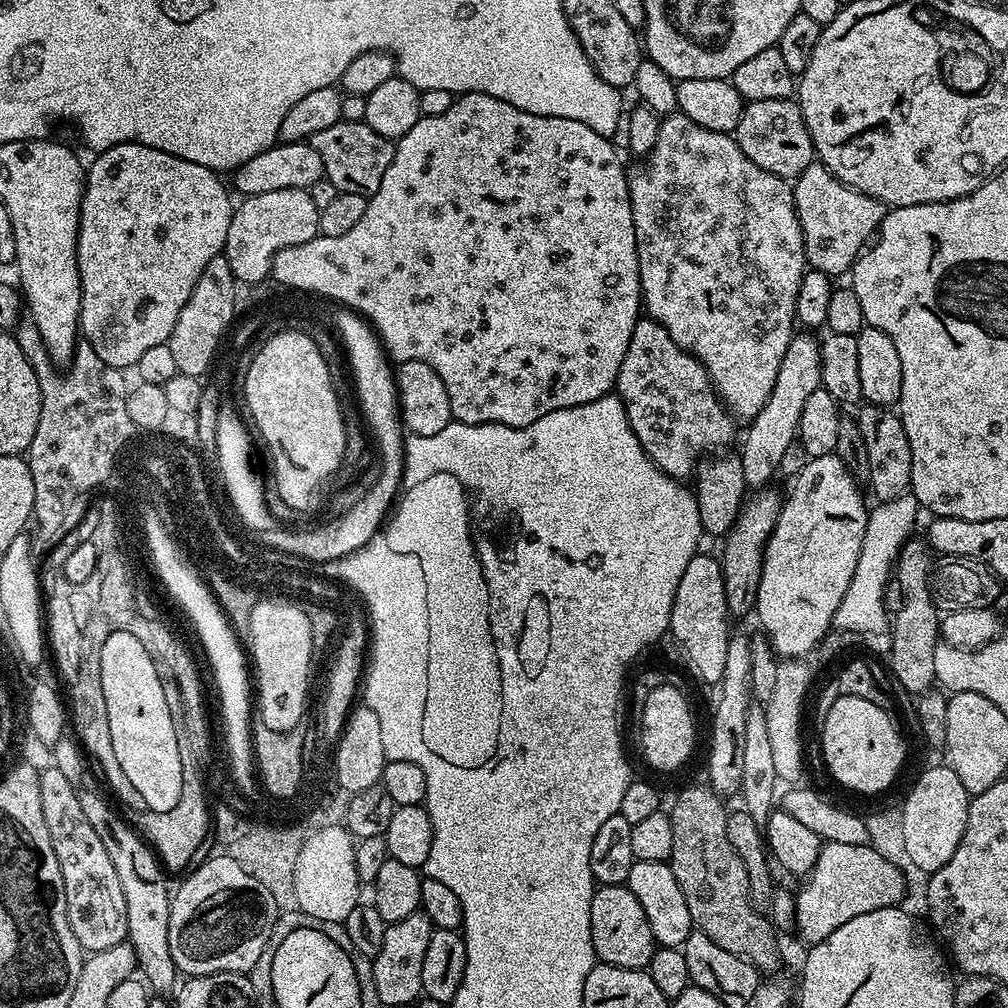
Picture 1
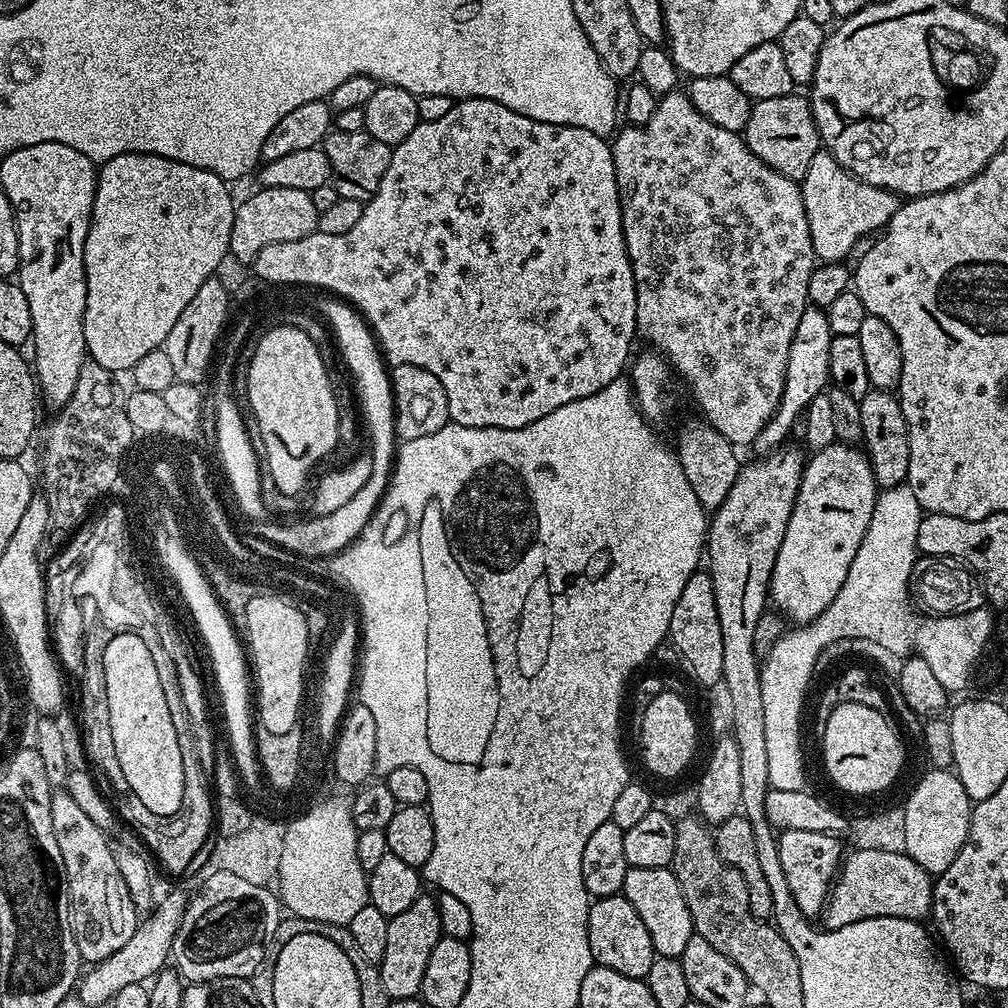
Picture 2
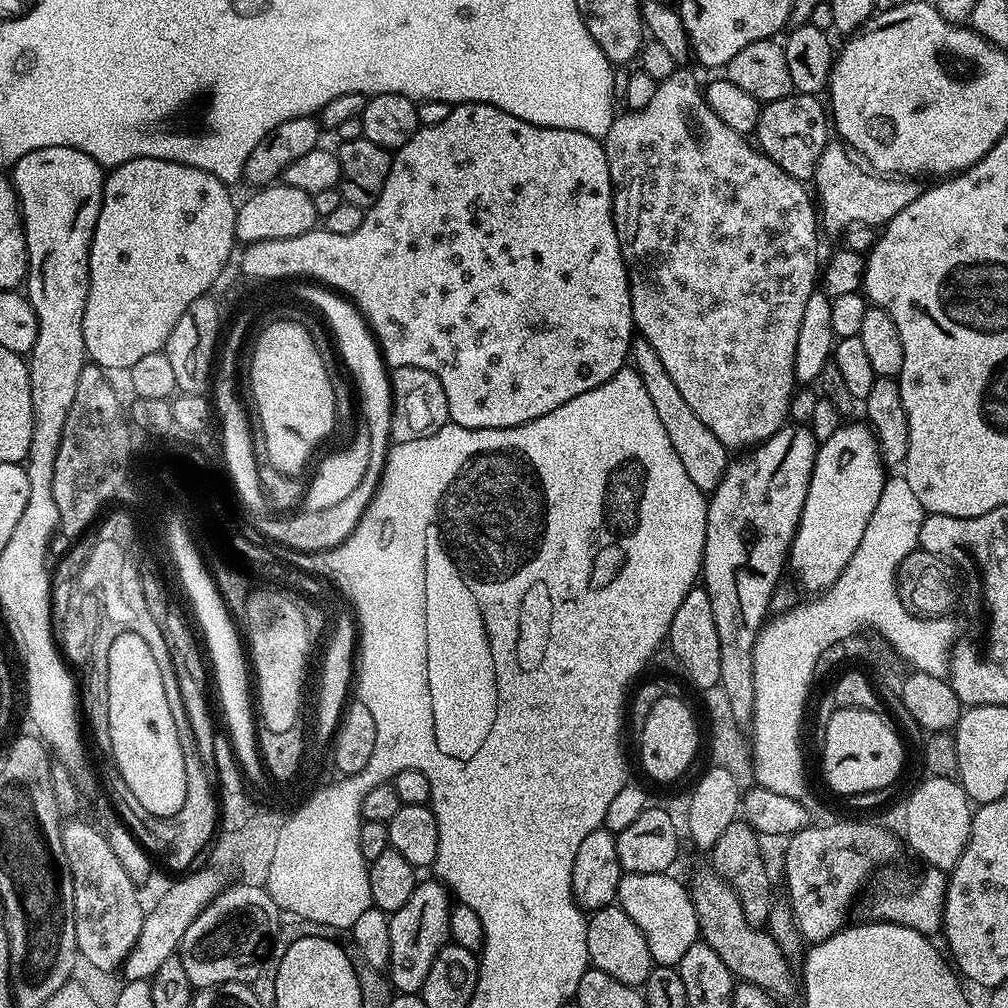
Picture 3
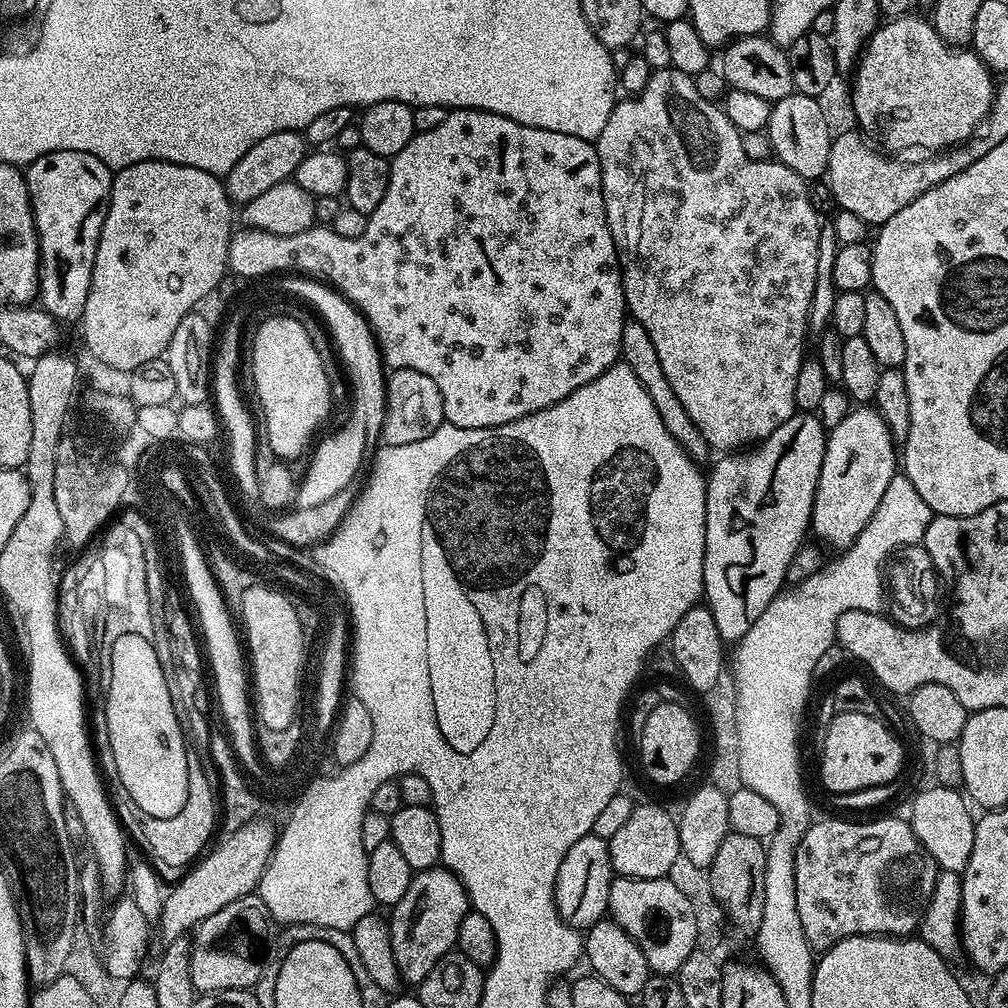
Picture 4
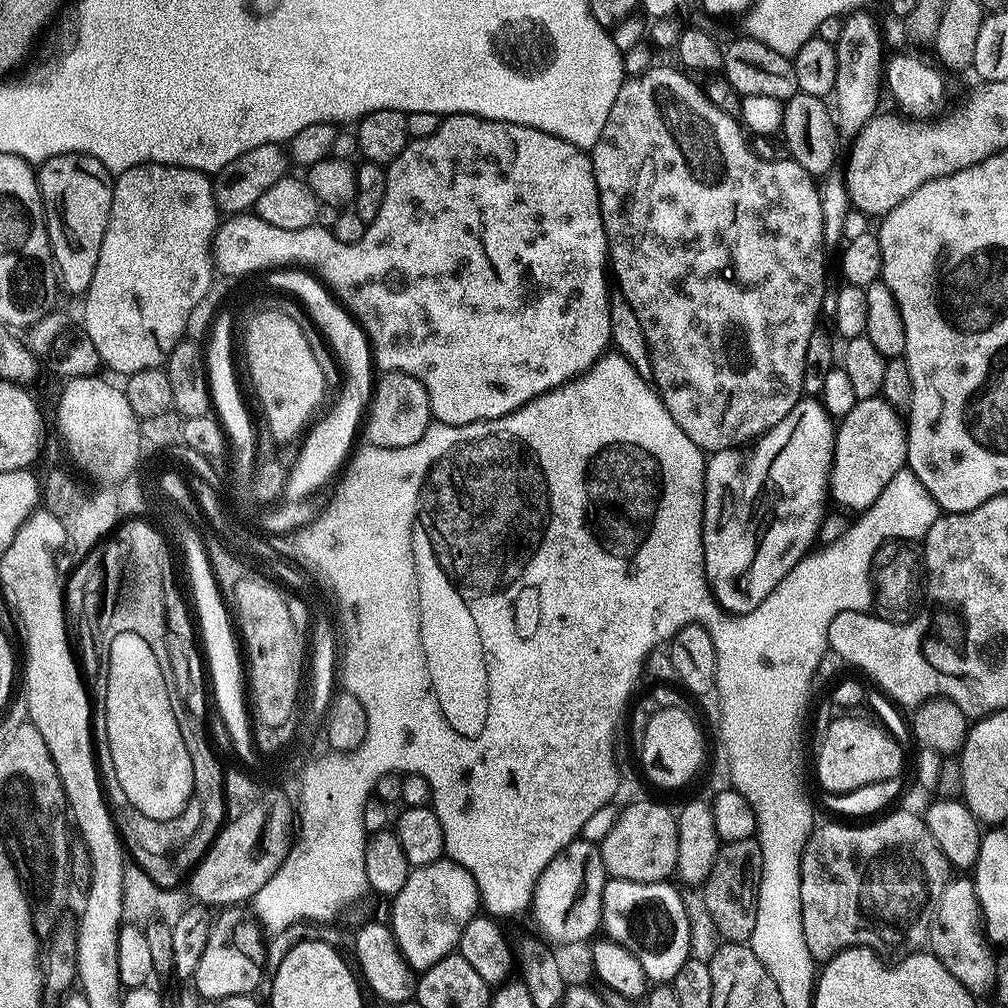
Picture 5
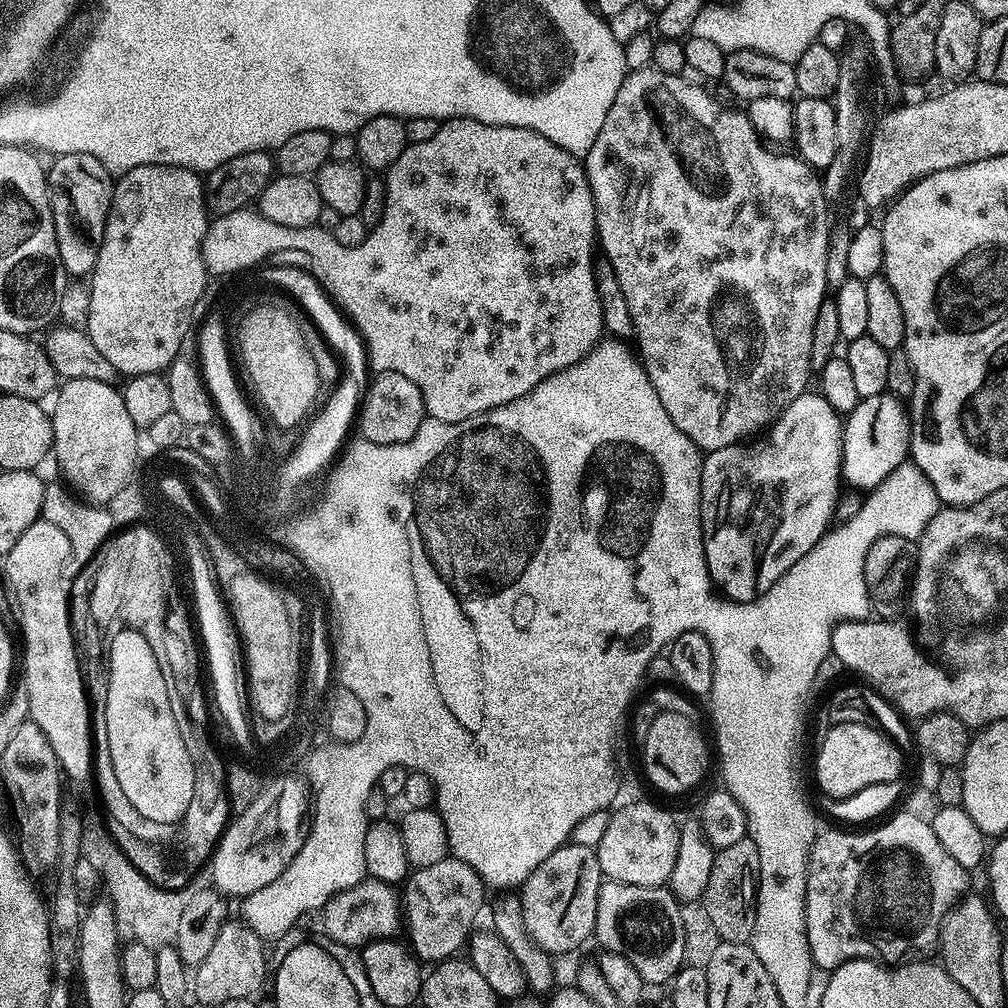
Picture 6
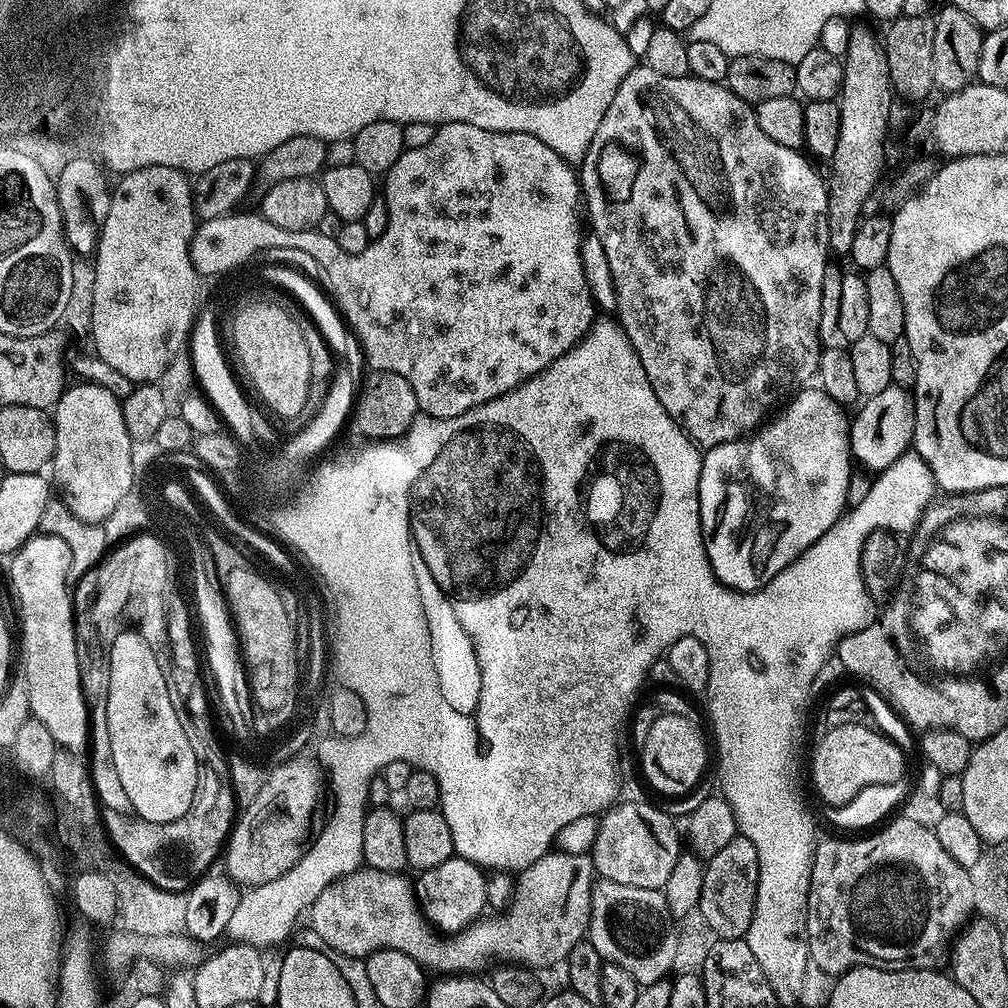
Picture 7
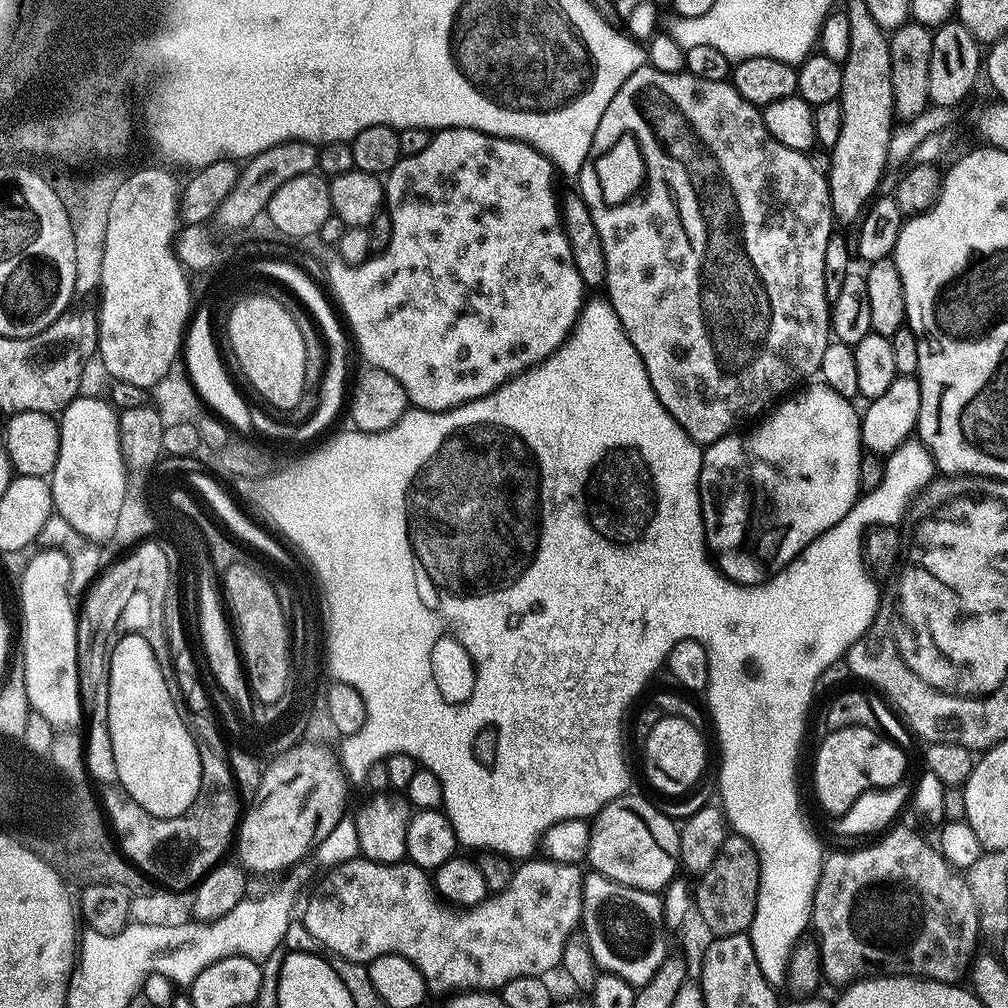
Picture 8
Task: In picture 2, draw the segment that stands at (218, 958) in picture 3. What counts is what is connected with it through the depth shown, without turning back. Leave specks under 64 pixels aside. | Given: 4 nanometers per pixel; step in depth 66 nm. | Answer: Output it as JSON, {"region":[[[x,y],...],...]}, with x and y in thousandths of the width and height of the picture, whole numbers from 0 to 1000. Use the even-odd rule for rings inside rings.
{"region":[[[226,865],[208,866],[201,873],[198,889],[188,892],[177,927],[173,927],[170,955],[184,973],[192,976],[220,970],[247,971],[267,947],[266,936],[275,932],[279,894],[271,882],[252,879]]]}

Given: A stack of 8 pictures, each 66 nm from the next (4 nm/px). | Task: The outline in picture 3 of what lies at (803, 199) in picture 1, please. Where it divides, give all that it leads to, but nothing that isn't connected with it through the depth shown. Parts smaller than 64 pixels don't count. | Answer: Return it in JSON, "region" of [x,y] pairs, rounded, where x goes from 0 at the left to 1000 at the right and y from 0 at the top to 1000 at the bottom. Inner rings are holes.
{"region":[[[823,141],[812,157],[808,176],[808,198],[815,211],[815,222],[825,230],[833,230],[844,222],[870,222],[876,224],[886,218],[903,200],[913,195],[914,184],[905,177],[886,177],[881,173],[870,173],[852,167],[845,160],[846,152],[836,142]]]}

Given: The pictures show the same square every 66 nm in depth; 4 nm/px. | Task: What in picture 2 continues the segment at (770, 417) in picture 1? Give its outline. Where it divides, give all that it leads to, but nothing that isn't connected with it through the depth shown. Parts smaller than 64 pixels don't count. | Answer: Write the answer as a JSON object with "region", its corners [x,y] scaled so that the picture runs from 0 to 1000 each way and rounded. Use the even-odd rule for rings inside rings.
{"region":[[[803,304],[796,308],[796,316],[788,326],[788,335],[784,338],[784,355],[780,355],[780,379],[776,383],[776,395],[772,399],[772,407],[756,423],[748,441],[754,450],[769,448],[779,439],[778,437],[786,429],[786,424],[795,420],[797,411],[808,395],[812,395],[823,381],[823,339],[825,328],[818,307]]]}

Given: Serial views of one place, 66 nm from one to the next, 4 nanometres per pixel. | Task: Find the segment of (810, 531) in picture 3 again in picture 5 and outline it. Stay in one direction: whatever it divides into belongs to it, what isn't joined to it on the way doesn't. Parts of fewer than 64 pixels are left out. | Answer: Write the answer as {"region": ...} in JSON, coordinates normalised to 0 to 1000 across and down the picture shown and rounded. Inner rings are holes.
{"region":[[[873,393],[850,397],[847,407],[832,418],[825,466],[821,470],[823,492],[845,510],[861,504],[875,490],[879,478],[901,458],[901,426],[894,412]]]}

